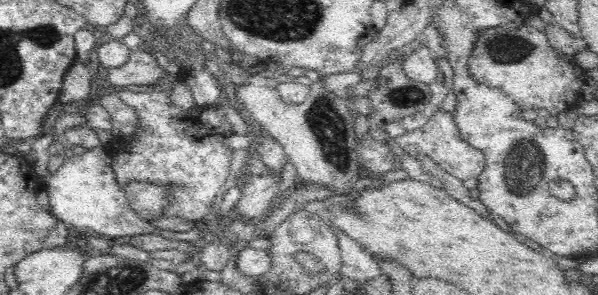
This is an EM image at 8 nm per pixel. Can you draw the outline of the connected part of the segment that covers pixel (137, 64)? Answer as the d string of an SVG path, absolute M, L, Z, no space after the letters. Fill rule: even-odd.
M131 51L128 60L118 68L108 70L108 82L112 84L112 90L133 84L133 86L146 86L158 82L165 77L159 61L145 51Z

